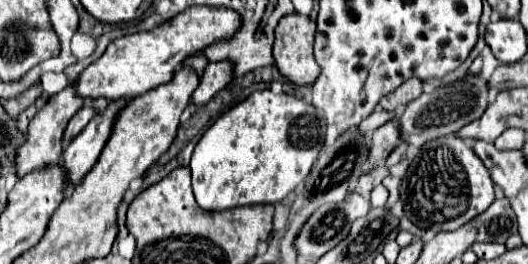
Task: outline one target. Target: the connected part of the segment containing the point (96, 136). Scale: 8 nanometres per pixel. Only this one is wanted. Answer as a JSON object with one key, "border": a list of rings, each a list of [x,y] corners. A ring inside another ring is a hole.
{"border":[[[109,101],[107,109],[97,113],[89,125],[79,133],[63,153],[63,167],[67,169],[67,179],[79,183],[85,173],[93,169],[97,163],[109,135],[113,131],[113,123],[119,111],[127,105],[127,101]]]}

